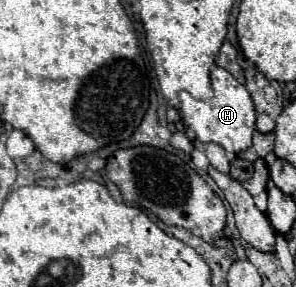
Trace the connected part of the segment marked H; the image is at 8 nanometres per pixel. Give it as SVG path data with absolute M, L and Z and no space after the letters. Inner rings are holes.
M214 66L211 68L211 84L215 90L215 96L211 100L195 100L189 92L181 92L181 106L173 106L181 109L181 116L185 124L199 138L201 142L215 142L223 146L227 152L239 154L241 150L247 150L251 146L251 136L255 132L255 108L253 100L243 84L239 84L227 70Z

